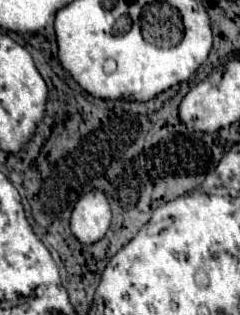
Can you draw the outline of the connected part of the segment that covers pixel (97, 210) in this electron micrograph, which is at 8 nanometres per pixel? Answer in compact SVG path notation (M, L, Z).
M103 190L83 194L71 214L71 232L83 244L93 244L105 236L111 226L111 208Z

